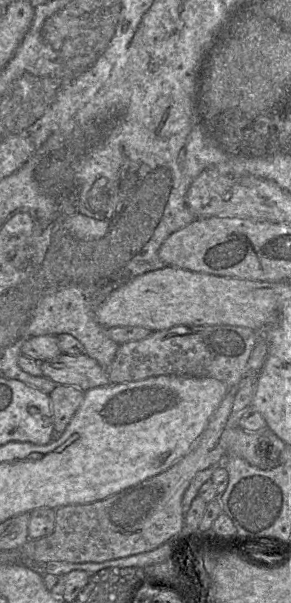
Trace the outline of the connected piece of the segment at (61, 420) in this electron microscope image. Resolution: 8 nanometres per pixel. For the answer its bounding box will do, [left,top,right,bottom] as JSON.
[49,385,85,433]

